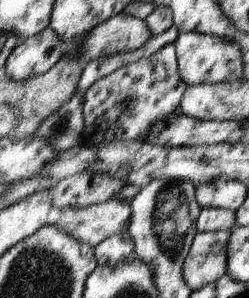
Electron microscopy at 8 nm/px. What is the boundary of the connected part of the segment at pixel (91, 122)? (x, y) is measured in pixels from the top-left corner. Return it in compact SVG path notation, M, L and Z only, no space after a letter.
M168 44L149 58L119 67L98 79L84 95L83 145L110 143L116 139L138 141L148 137L152 127L179 112L187 84L180 77L174 44Z

